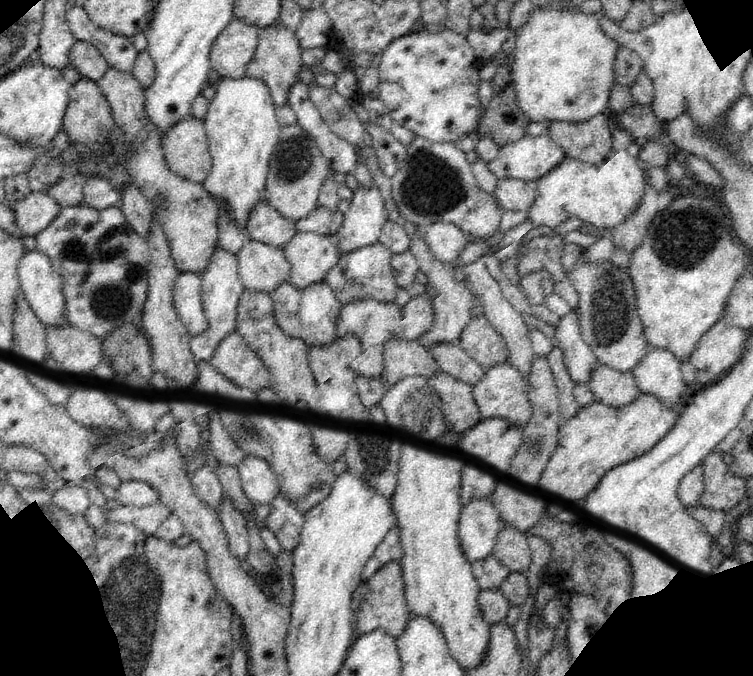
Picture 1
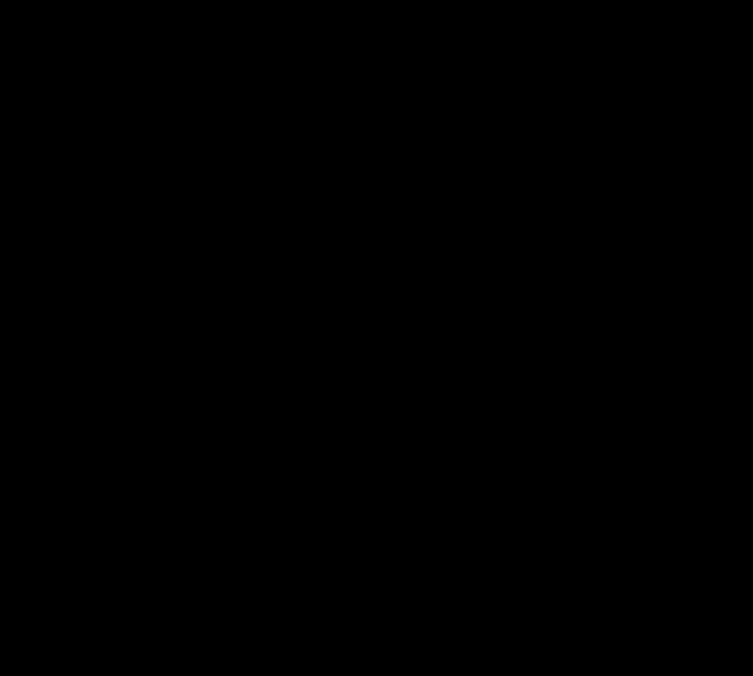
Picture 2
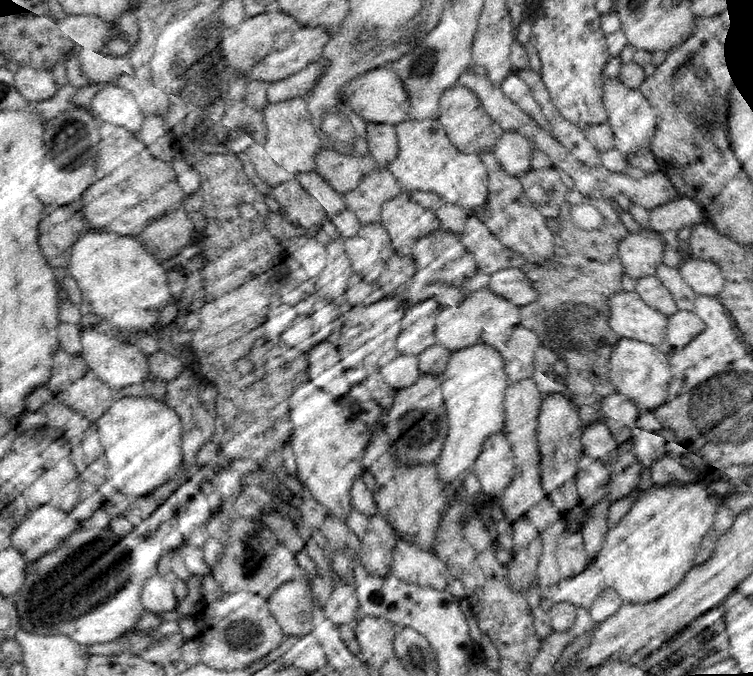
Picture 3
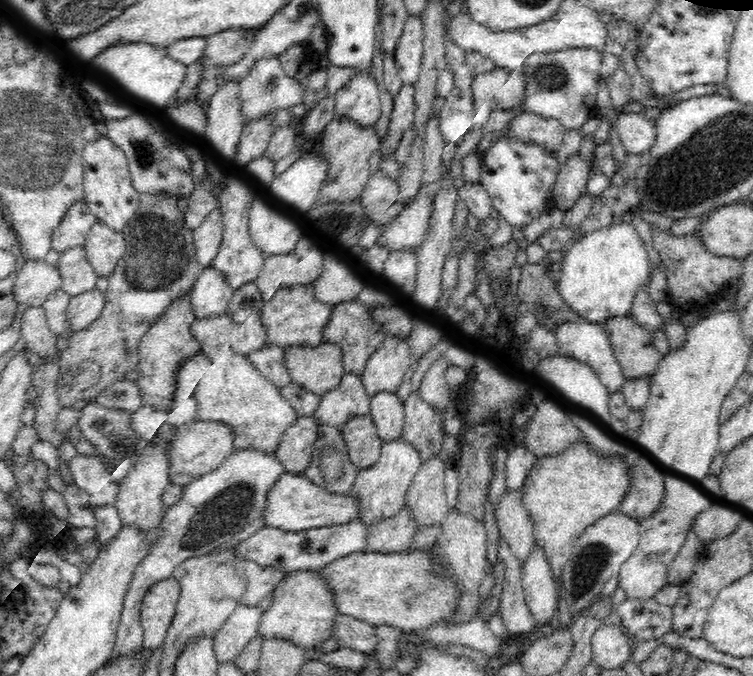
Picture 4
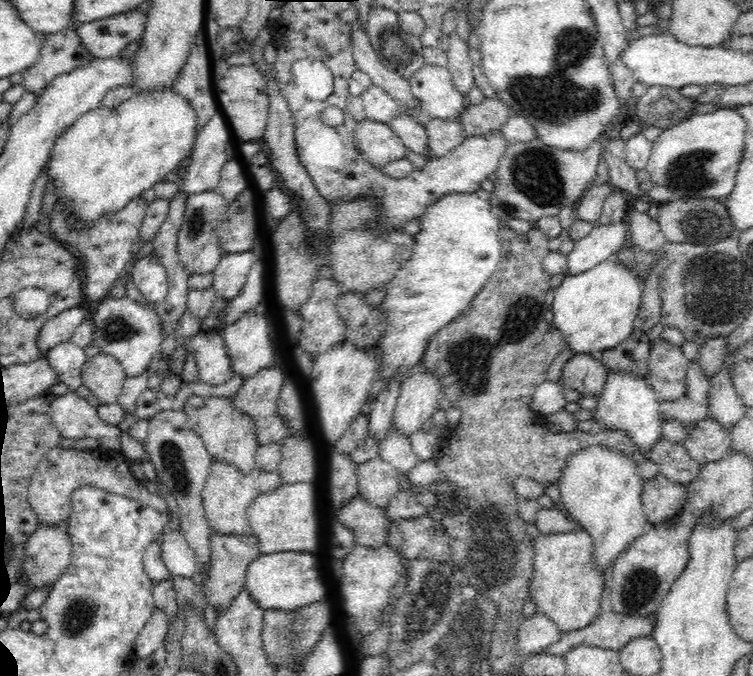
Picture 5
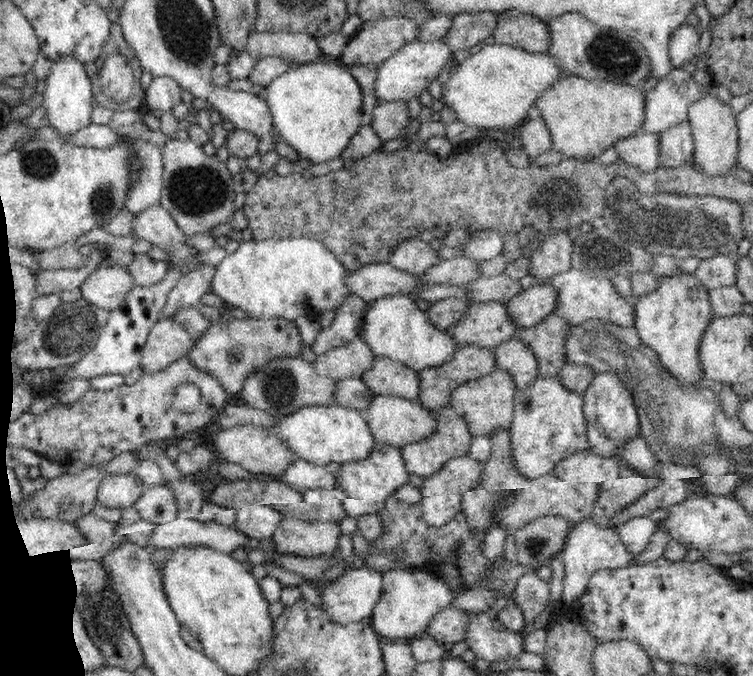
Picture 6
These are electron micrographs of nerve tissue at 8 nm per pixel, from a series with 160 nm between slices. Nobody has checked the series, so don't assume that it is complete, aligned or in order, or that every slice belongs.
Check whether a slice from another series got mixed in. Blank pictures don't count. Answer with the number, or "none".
none

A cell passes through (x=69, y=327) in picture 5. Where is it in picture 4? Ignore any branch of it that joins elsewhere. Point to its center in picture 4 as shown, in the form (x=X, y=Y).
(x=78, y=221)

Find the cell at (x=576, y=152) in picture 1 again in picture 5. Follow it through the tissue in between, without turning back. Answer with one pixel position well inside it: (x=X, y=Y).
(x=668, y=368)

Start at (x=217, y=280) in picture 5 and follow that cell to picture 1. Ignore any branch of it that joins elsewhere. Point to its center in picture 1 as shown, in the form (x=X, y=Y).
(x=189, y=301)

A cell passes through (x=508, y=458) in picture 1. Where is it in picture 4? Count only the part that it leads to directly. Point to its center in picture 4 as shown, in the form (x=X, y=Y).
(x=292, y=504)

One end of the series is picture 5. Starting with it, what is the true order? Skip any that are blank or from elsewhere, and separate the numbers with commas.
5, 6, 3, 4, 1

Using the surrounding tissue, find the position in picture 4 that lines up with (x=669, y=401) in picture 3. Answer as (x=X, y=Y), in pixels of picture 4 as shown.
(x=86, y=159)

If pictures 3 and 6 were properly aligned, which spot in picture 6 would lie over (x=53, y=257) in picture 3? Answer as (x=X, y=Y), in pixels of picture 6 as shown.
(x=502, y=22)

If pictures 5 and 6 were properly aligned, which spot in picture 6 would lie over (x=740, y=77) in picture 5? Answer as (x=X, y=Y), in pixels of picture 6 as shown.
(x=79, y=10)

